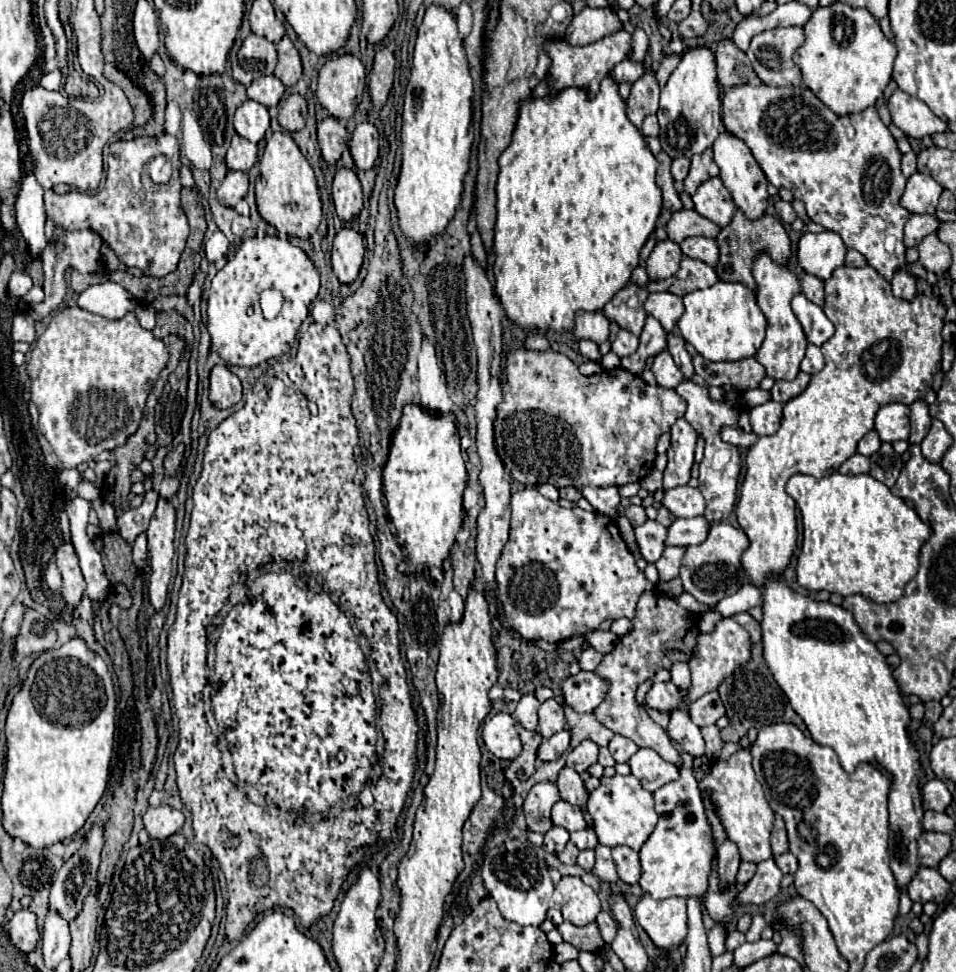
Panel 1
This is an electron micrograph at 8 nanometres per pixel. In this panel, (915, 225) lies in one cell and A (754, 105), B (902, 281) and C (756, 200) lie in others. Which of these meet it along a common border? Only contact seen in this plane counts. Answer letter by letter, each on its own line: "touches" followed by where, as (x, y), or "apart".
A: touches (903, 232)
B: apart
C: apart

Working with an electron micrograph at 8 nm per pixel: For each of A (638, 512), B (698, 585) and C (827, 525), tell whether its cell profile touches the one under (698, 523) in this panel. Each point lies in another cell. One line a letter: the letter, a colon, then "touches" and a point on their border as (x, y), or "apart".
A: apart
B: touches (704, 539)
C: apart

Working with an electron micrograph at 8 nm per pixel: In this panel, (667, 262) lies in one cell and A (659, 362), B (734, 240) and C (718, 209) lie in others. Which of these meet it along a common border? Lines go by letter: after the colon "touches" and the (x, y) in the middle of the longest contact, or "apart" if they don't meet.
A: apart
B: apart
C: apart

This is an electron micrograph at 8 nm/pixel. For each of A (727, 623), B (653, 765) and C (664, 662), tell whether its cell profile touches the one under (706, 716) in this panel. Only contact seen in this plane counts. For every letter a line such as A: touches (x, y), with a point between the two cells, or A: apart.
A: touches (702, 696)
B: apart
C: apart

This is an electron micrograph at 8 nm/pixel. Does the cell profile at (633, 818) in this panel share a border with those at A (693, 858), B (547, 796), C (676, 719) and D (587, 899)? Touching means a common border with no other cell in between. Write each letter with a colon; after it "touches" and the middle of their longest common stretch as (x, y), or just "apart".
A: touches (654, 825)
B: apart
C: apart
D: apart

